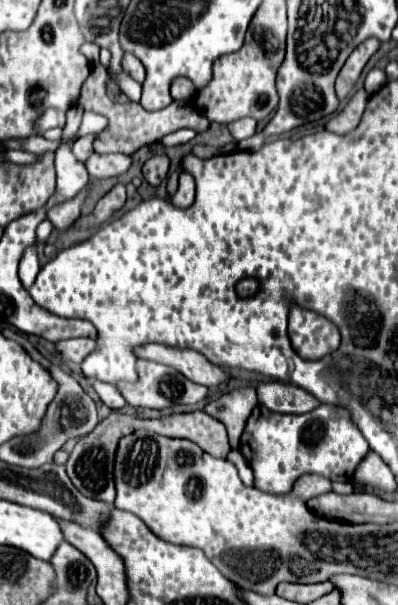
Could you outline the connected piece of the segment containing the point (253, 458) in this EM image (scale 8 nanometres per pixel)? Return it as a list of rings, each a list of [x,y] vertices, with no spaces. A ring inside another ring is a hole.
[[[321,404],[315,410],[299,416],[277,414],[263,406],[257,406],[251,412],[241,436],[241,454],[245,456],[245,460],[255,472],[255,488],[263,492],[275,492],[275,494],[289,492],[293,482],[303,474],[319,474],[319,476],[327,476],[329,480],[351,482],[355,466],[359,464],[359,458],[363,458],[363,454],[367,452],[369,452],[367,440],[359,434],[359,428],[351,422],[349,410],[339,406],[329,406],[329,404]]]

